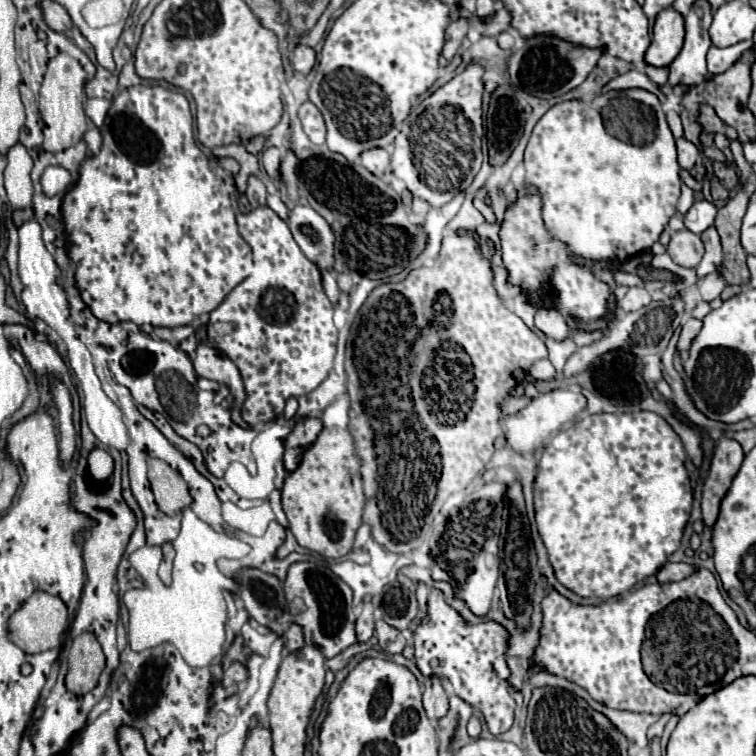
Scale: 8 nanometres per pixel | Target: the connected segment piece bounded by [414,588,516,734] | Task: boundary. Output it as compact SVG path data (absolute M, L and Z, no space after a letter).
M432 588L428 596L428 610L414 632L416 666L424 676L438 676L452 684L454 694L470 706L478 708L492 734L510 730L514 722L516 702L510 694L510 668L506 662L508 630L498 622L468 624L460 612L446 604L444 592Z

